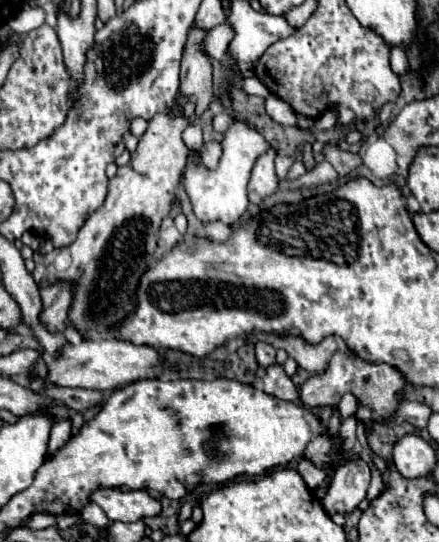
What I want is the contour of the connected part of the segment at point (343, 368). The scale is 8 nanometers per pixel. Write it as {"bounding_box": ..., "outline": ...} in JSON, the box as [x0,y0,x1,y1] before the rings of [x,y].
{"bounding_box":[299,350,405,418],"outline":[[[337,350],[329,362],[329,368],[323,374],[311,376],[299,388],[299,398],[307,408],[325,408],[325,406],[337,406],[345,392],[353,392],[359,404],[373,408],[375,416],[387,418],[395,412],[399,404],[399,390],[403,386],[405,386],[405,380],[399,374],[399,370],[395,370],[393,366],[365,362],[361,358],[355,358],[349,350]]]}

